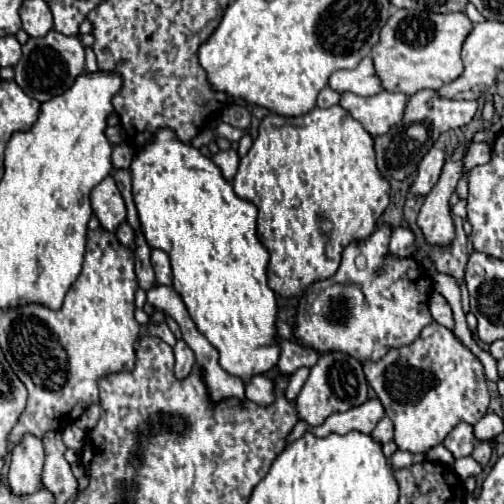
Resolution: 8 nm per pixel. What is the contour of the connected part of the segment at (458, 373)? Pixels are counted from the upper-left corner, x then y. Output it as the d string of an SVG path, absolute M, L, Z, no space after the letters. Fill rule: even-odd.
M436 321L426 325L412 345L390 349L380 361L364 361L362 365L366 381L376 391L376 397L386 411L386 417L390 417L394 423L394 443L400 451L428 453L432 447L442 445L446 435L458 423L476 425L488 411L490 395L486 389L486 375L482 363L454 337L450 329L438 325Z

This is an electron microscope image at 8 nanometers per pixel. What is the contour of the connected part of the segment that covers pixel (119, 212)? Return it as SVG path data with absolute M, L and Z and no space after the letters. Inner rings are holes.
M106 177L100 185L96 185L90 193L92 211L98 217L100 225L106 231L116 231L120 223L126 221L126 205L112 177Z

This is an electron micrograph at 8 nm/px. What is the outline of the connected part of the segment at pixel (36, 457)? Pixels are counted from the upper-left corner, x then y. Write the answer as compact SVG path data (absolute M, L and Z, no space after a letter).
M24 435L22 443L10 453L8 483L14 495L32 495L42 489L42 467L44 467L44 445L32 435Z

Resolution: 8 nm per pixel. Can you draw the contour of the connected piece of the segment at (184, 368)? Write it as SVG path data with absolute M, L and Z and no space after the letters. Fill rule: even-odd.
M182 339L174 347L174 357L176 357L176 365L174 365L176 379L186 379L194 369L194 353Z

